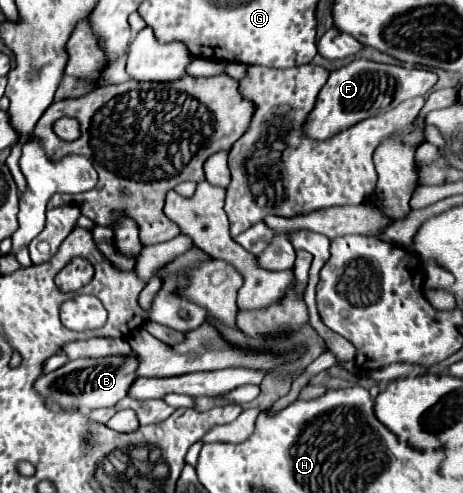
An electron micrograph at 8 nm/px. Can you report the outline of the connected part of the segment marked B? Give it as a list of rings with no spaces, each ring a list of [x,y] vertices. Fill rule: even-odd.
[[[109,355],[109,357],[81,357],[75,361],[67,361],[61,369],[47,373],[37,379],[35,389],[49,401],[61,409],[79,409],[89,413],[97,407],[113,407],[117,401],[129,395],[129,383],[137,379],[139,357],[131,355]]]

